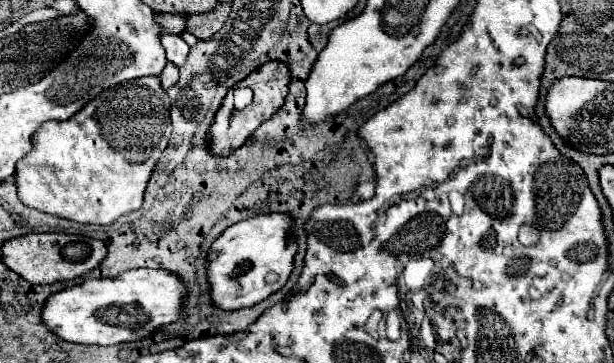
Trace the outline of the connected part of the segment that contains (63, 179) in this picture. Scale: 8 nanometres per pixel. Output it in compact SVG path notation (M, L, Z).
M139 77L135 81L115 85L89 101L71 119L47 121L39 127L33 137L33 151L17 165L17 195L23 205L61 219L75 223L111 225L121 215L141 209L145 187L155 163L169 143L169 137L169 95L161 87L159 77Z

